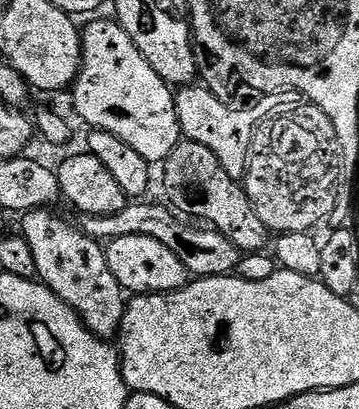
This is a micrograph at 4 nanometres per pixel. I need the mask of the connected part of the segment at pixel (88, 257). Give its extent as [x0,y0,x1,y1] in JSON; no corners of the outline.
[20,208,127,341]

